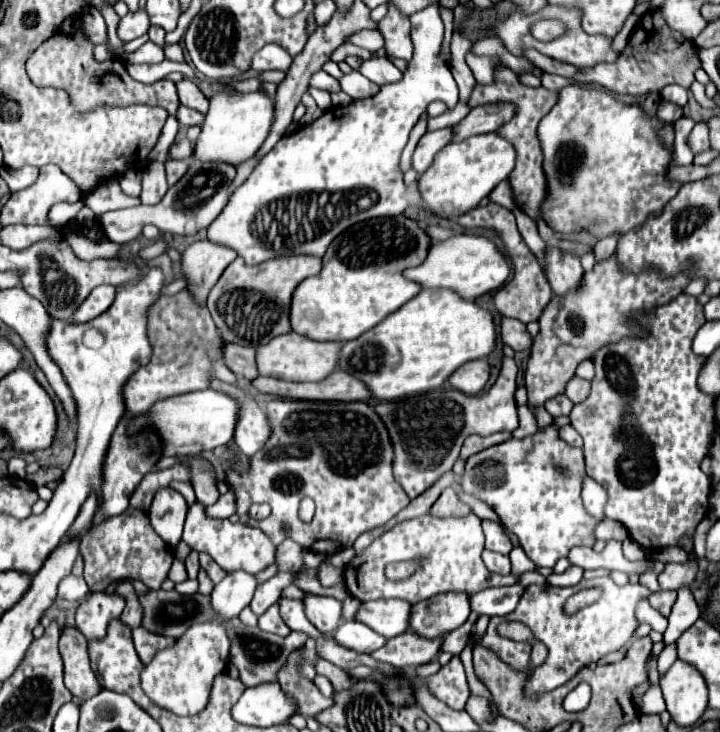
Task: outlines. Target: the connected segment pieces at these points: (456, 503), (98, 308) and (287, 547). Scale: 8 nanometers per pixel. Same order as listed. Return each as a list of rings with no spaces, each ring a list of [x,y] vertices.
[[[447,487],[447,489],[443,489],[441,497],[435,501],[431,513],[439,515],[439,517],[445,517],[445,515],[465,515],[465,513],[469,513],[469,507],[459,501],[459,497],[457,497],[453,487]]]
[[[101,285],[97,289],[91,291],[91,295],[77,307],[77,311],[65,319],[65,323],[87,323],[95,317],[99,317],[101,313],[105,313],[109,309],[109,305],[115,299],[115,287],[113,285]]]
[[[285,539],[275,553],[275,565],[279,567],[279,571],[289,571],[289,573],[297,573],[303,567],[303,555],[305,549],[297,547],[297,543],[293,543],[291,539]]]

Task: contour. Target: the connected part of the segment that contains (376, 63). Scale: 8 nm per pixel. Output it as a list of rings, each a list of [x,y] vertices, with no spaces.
[[[373,57],[369,61],[363,61],[363,65],[359,67],[359,73],[363,73],[367,79],[377,83],[379,87],[387,83],[395,83],[403,77],[403,73],[387,57]]]

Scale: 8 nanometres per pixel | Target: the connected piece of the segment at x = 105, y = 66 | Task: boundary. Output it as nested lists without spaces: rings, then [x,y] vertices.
[[[73,13],[69,15],[55,35],[51,35],[27,61],[27,75],[37,87],[55,87],[65,89],[71,101],[77,105],[79,111],[93,109],[95,105],[109,103],[109,105],[131,105],[131,103],[149,103],[163,107],[169,115],[175,115],[179,109],[177,87],[169,79],[161,79],[155,85],[145,85],[129,77],[127,69],[119,61],[97,61],[93,55],[93,43],[85,37],[81,27],[83,15]]]

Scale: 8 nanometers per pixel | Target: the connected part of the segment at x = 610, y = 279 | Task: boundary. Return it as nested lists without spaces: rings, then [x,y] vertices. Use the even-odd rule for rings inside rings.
[[[611,257],[603,265],[595,265],[591,273],[585,273],[585,283],[577,293],[567,295],[565,299],[553,297],[549,301],[549,305],[545,307],[541,319],[539,319],[541,331],[533,341],[529,365],[527,365],[527,371],[525,371],[529,405],[531,407],[543,407],[547,399],[563,393],[567,381],[575,375],[575,367],[583,359],[591,359],[593,351],[597,347],[601,347],[605,343],[611,343],[611,341],[617,341],[623,335],[643,335],[643,331],[639,331],[637,327],[633,327],[629,323],[629,319],[627,319],[629,313],[635,311],[635,309],[653,309],[661,303],[667,303],[669,299],[677,297],[687,283],[689,283],[689,279],[657,279],[657,275],[645,275],[645,273],[641,273],[641,275],[621,275],[621,271],[617,271],[617,263],[613,263],[613,257]]]

